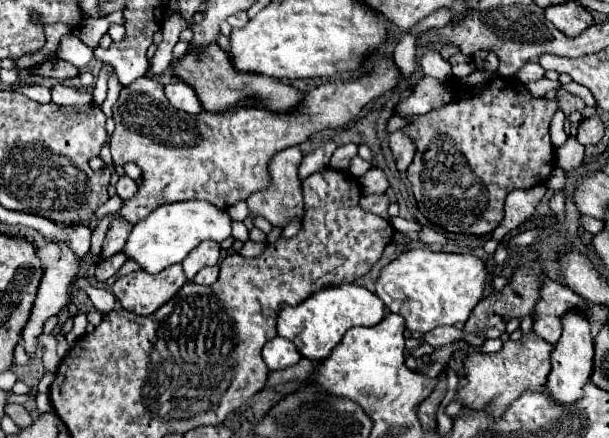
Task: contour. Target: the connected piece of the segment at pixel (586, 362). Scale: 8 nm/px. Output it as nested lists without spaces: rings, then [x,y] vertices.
[[[567,310],[561,318],[563,334],[551,352],[551,372],[547,378],[549,394],[559,402],[575,402],[583,394],[583,386],[587,384],[593,370],[593,340],[591,340],[591,324],[587,314],[579,314],[579,310]]]

